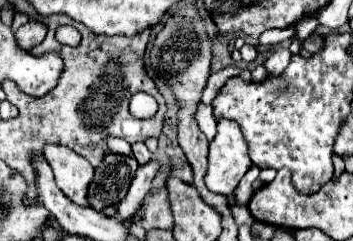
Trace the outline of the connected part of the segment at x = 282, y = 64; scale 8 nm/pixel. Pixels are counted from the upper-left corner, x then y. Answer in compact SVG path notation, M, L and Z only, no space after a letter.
M276 46L276 48L270 52L270 56L264 60L264 68L266 68L270 74L280 74L280 72L284 72L284 68L288 66L290 56L292 56L292 52L290 52L286 46Z

